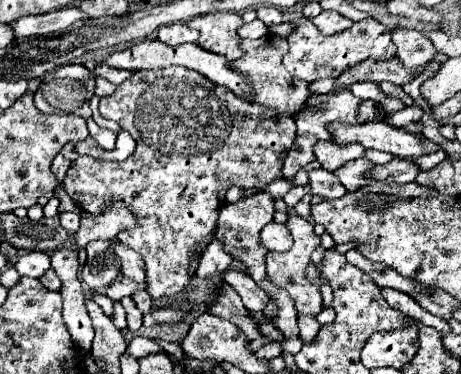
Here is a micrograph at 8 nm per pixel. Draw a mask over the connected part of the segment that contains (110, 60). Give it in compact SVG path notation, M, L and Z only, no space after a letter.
M147 40L147 42L139 42L127 50L121 50L121 52L113 52L109 54L107 58L101 60L101 64L109 66L109 68L125 68L125 70L143 70L143 68L167 68L167 66L183 66L183 68L189 68L189 70L195 70L195 72L201 72L203 76L207 76L209 80L213 80L215 84L223 84L227 86L233 94L237 96L245 96L245 92L251 90L251 84L247 82L247 78L243 78L241 74L233 72L227 68L227 58L225 56L219 56L219 54L213 54L213 52L205 52L201 46L197 44L181 44L181 46L167 46L159 40Z

